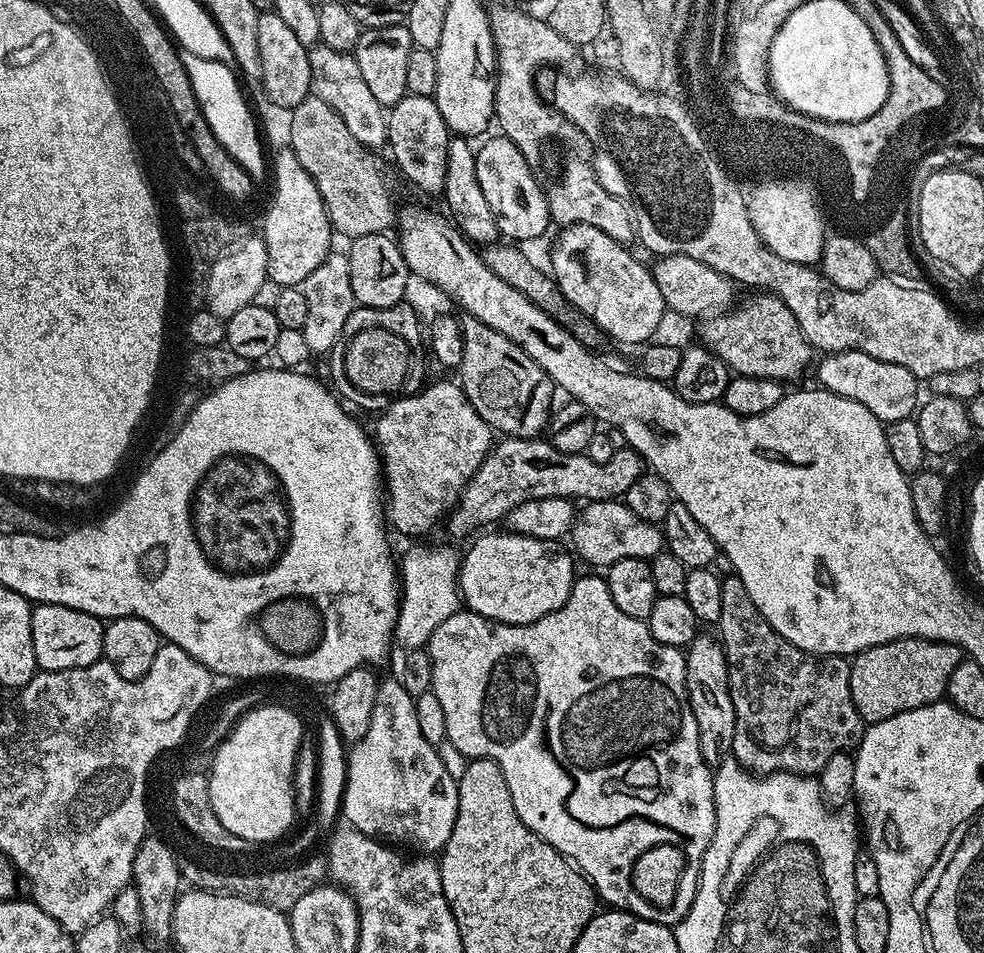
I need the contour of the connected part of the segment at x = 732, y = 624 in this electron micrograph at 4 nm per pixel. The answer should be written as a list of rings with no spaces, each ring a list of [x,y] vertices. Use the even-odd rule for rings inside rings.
[[[725,575],[720,585],[722,614],[718,639],[724,645],[728,663],[728,693],[736,711],[737,729],[780,756],[784,763],[781,765],[808,770],[813,764],[813,769],[819,770],[830,754],[847,745],[844,743],[862,728],[850,694],[849,661],[843,656],[814,656],[782,638],[762,618],[740,576]]]

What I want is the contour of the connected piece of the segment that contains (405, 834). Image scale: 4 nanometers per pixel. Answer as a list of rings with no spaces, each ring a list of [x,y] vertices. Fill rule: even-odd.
[[[381,679],[376,690],[376,705],[374,714],[370,718],[370,726],[364,737],[355,741],[347,753],[343,818],[345,816],[348,819],[345,821],[351,827],[373,838],[387,838],[389,841],[405,840],[408,844],[417,844],[420,850],[428,850],[424,848],[440,850],[450,838],[450,830],[458,814],[459,797],[458,782],[448,773],[446,766],[442,766],[437,745],[422,738],[414,697],[406,692],[399,679]]]

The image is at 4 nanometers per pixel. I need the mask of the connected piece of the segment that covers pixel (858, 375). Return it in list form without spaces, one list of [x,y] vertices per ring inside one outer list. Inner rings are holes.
[[[837,352],[824,358],[820,364],[820,380],[825,389],[839,396],[849,396],[854,402],[866,406],[882,422],[909,419],[917,411],[916,384],[918,378],[906,366],[882,362],[861,352]]]

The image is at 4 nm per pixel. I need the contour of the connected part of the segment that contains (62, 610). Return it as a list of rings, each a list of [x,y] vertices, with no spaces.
[[[36,604],[32,609],[32,641],[37,669],[46,672],[85,668],[104,654],[106,624],[99,616],[61,604]]]

